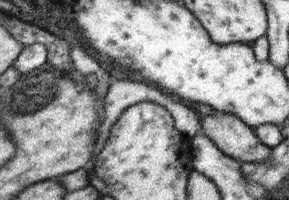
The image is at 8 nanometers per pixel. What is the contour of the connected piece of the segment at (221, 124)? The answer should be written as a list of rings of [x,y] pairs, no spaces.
[[[214,110],[214,115],[206,115],[200,117],[201,130],[210,140],[212,140],[224,153],[231,156],[234,160],[241,162],[264,162],[271,156],[272,149],[266,148],[255,135],[253,127],[244,124],[236,116],[232,116],[229,112],[220,112]]]

